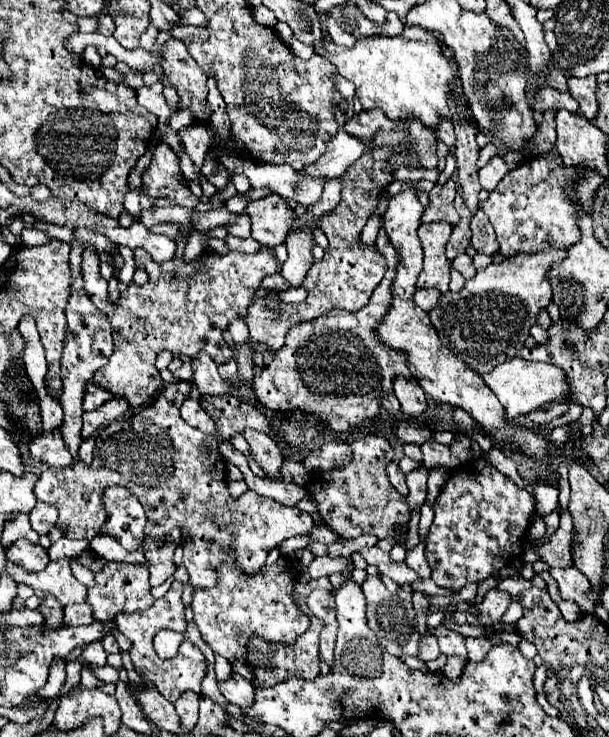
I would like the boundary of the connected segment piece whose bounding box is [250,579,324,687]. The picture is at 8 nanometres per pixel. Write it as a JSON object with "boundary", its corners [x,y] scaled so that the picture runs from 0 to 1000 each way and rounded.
{"boundary":[[[509,786],[499,799],[489,799],[489,818],[493,818],[493,826],[499,826],[499,832],[509,834],[509,853],[489,864],[489,870],[483,875],[437,875],[437,870],[424,870],[424,864],[414,864],[414,875],[411,875],[411,905],[414,905],[414,913],[420,919],[420,924],[430,929],[430,932],[447,932],[460,924],[470,924],[476,919],[493,919],[493,921],[516,921],[525,916],[525,889],[522,889],[522,864],[525,864],[525,856],[532,853],[532,843],[522,840],[519,834],[509,832],[506,821],[502,821],[502,813],[506,813],[506,805],[522,799],[522,796],[532,796],[529,794],[529,786]]]}

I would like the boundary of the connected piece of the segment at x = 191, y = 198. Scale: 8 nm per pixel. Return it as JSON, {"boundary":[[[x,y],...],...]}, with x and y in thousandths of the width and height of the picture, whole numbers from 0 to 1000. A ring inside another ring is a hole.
{"boundary":[[[273,194],[256,197],[250,221],[243,224],[233,246],[236,262],[243,267],[276,267],[282,275],[299,281],[325,278],[325,267],[312,259],[312,254],[299,251],[296,216]]]}

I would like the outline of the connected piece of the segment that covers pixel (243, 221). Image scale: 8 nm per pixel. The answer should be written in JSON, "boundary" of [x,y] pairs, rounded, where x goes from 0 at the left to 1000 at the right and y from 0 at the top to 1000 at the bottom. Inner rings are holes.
{"boundary":[[[404,286],[388,292],[388,300],[371,305],[374,319],[388,319],[388,322],[411,322],[412,320],[412,299]]]}

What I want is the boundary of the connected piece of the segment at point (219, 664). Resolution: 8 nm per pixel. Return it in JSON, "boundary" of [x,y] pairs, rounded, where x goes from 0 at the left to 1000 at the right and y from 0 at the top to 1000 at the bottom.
{"boundary":[[[355,891],[355,919],[358,919],[358,924],[371,924],[371,921],[378,921],[378,916],[381,916],[381,908],[378,908],[378,900],[368,894],[368,891]]]}

